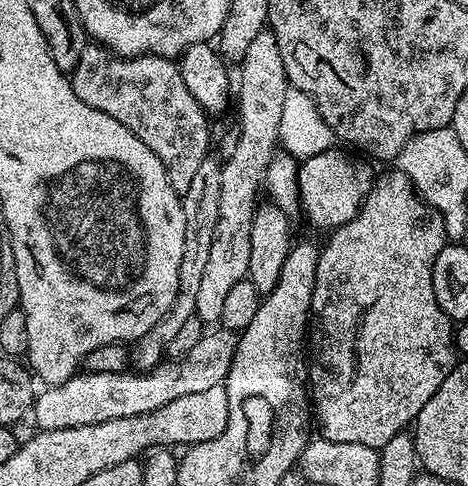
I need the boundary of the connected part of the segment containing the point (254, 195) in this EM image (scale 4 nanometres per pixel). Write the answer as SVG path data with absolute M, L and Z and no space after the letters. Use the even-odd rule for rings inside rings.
M269 28L257 32L251 47L238 63L237 102L239 98L240 139L233 156L222 160L221 204L217 207L217 230L213 232L213 244L209 244L209 261L205 276L197 291L195 317L204 324L218 323L225 300L233 284L247 277L249 268L249 231L253 229L253 216L261 198L261 183L267 165L279 146L281 111L285 108L285 92L289 88L285 64L281 60L281 48Z

